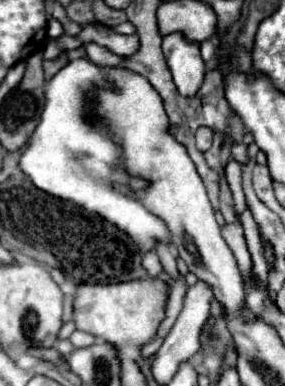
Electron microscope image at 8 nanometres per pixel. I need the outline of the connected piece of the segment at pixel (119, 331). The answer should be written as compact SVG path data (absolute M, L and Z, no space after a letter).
M139 279L115 285L79 285L73 299L73 321L79 331L115 345L145 345L165 317L167 285L161 279Z

